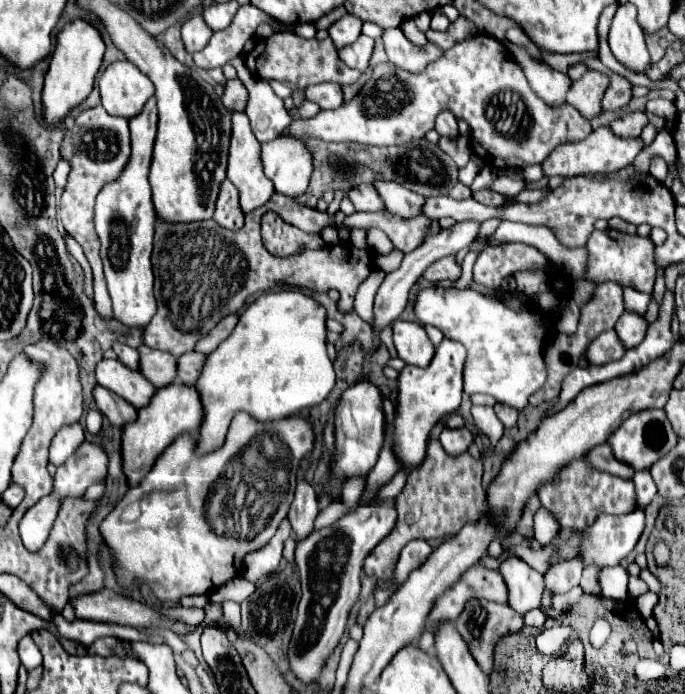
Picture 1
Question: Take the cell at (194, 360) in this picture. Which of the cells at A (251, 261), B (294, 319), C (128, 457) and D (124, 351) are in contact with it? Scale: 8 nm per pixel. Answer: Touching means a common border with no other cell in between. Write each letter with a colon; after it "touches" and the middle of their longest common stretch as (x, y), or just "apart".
A: touches (184, 353)
B: touches (201, 370)
C: touches (184, 383)
D: apart

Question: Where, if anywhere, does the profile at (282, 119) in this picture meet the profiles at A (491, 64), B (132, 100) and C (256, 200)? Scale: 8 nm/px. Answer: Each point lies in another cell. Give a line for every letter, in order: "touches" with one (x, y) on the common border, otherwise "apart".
A: touches (286, 127)
B: apart
C: touches (250, 127)

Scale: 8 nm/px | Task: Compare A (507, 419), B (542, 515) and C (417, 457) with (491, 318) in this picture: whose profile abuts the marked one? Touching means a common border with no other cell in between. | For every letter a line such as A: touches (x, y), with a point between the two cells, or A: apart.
A: touches (508, 405)
B: apart
C: touches (464, 361)

